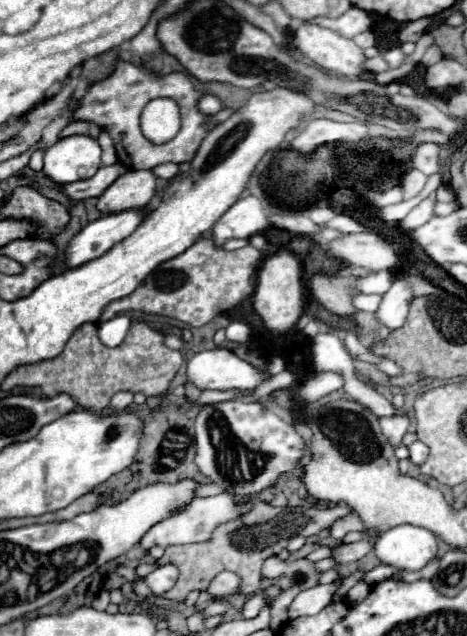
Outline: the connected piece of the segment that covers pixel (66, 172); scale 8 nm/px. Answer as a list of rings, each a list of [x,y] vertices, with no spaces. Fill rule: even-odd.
[[[68,136],[44,154],[42,172],[56,184],[92,178],[100,168],[100,146],[90,136]]]

